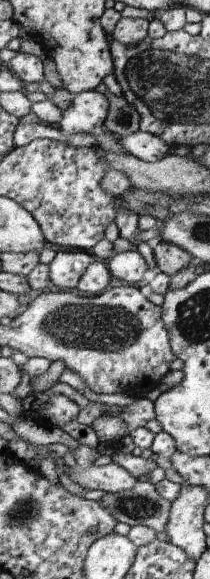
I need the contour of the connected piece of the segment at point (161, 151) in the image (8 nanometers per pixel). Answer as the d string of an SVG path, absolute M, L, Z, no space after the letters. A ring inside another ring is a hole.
M140 130L123 138L116 137L116 141L122 145L128 154L132 154L145 162L157 162L170 154L169 145L164 143L160 137Z

